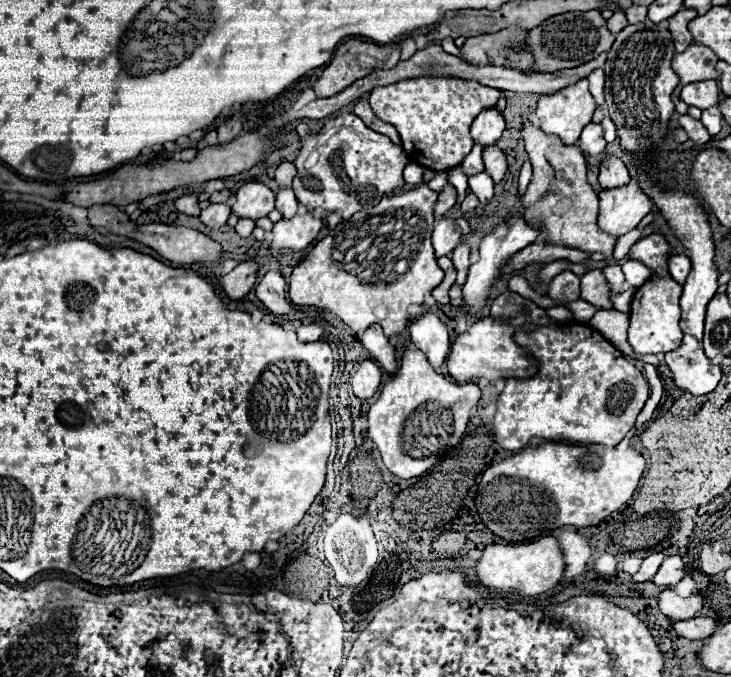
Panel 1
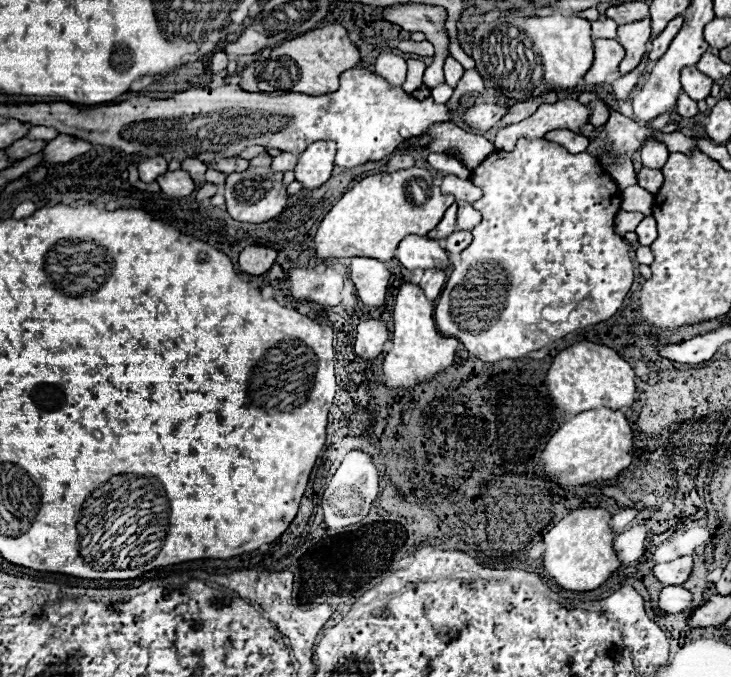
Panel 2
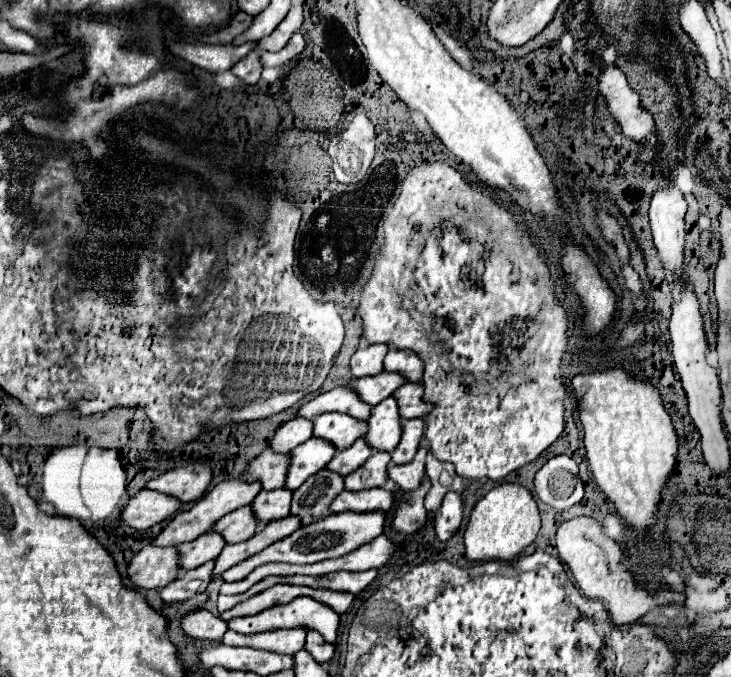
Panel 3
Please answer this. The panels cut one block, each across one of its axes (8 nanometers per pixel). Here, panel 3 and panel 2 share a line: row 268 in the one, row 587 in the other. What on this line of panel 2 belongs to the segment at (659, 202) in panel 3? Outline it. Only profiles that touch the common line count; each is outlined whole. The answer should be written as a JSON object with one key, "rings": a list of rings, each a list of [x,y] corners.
{"rings":[[[664,586],[664,590],[660,592],[658,606],[666,614],[680,614],[690,606],[690,602],[692,602],[690,590],[682,588],[682,586]]]}

